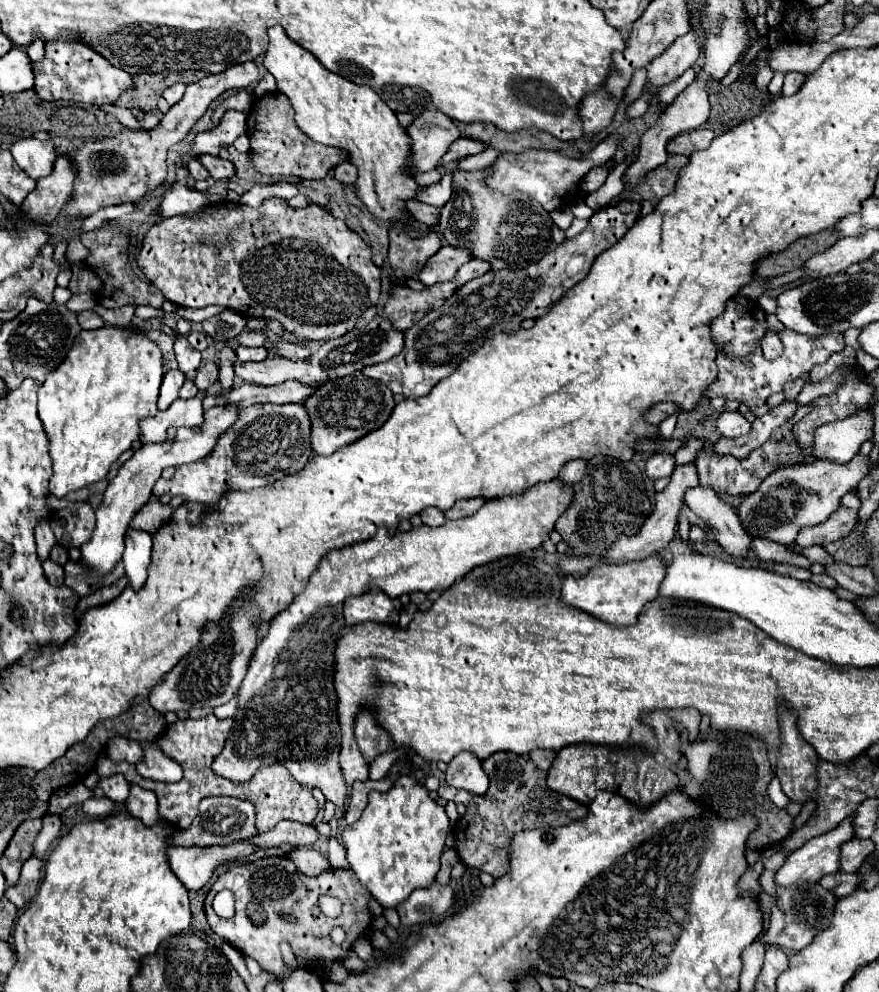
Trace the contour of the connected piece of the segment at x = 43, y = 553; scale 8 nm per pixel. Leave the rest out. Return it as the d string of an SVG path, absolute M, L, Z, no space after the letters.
M40 521L38 527L34 529L34 535L36 535L36 545L38 545L38 557L40 557L40 561L44 561L44 559L48 559L48 553L52 549L52 545L56 543L54 533L50 529L50 523Z

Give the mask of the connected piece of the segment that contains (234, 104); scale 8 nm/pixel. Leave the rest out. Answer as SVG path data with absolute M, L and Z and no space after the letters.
M236 91L234 95L226 97L220 105L214 107L212 111L211 120L214 125L222 119L222 115L228 111L228 109L238 109L238 111L250 111L250 105L252 105L252 93L250 91Z

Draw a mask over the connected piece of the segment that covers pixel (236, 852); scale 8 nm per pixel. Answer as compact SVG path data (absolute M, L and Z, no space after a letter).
M232 843L226 847L168 847L168 863L174 875L186 885L190 891L200 891L210 881L212 873L218 865L228 859L246 859L248 855L256 853L258 847L248 843Z

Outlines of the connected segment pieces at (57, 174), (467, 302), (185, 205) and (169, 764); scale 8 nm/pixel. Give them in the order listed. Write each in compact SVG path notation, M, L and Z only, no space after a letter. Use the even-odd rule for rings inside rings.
M58 155L54 169L48 177L42 177L36 189L24 199L22 213L34 221L50 225L62 207L70 201L76 181L76 167L70 155Z
M618 201L616 205L602 207L590 217L586 229L576 239L566 239L560 247L542 257L536 265L514 271L514 275L512 271L488 271L468 281L452 297L448 297L440 309L428 313L412 329L406 331L404 349L400 355L384 363L366 367L366 377L384 381L394 393L402 393L406 397L428 395L440 379L448 377L460 365L460 361L466 359L458 357L460 353L476 351L480 345L484 345L484 341L492 339L498 333L518 331L524 319L536 319L546 315L560 297L564 297L580 279L588 275L594 259L626 235L626 231L636 223L638 215L638 201ZM414 361L422 369L422 379L414 387L406 387L404 369Z
M178 169L176 175L178 175L178 181L176 181L174 189L170 189L166 193L164 201L160 203L160 209L154 209L150 213L152 223L164 221L176 213L198 213L200 209L204 209L204 205L210 203L208 195L186 187L186 173L182 173L182 169Z
M144 745L144 761L136 765L138 773L152 781L180 781L182 769L176 761L166 757L156 745Z

